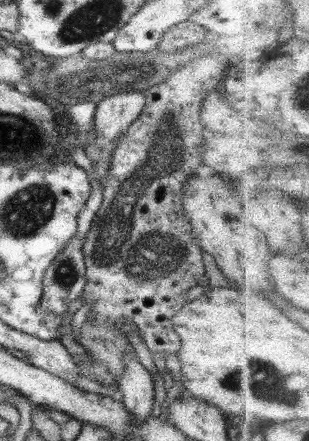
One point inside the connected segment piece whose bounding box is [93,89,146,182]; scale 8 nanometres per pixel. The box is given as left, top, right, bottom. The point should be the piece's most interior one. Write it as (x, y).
(114, 114)

